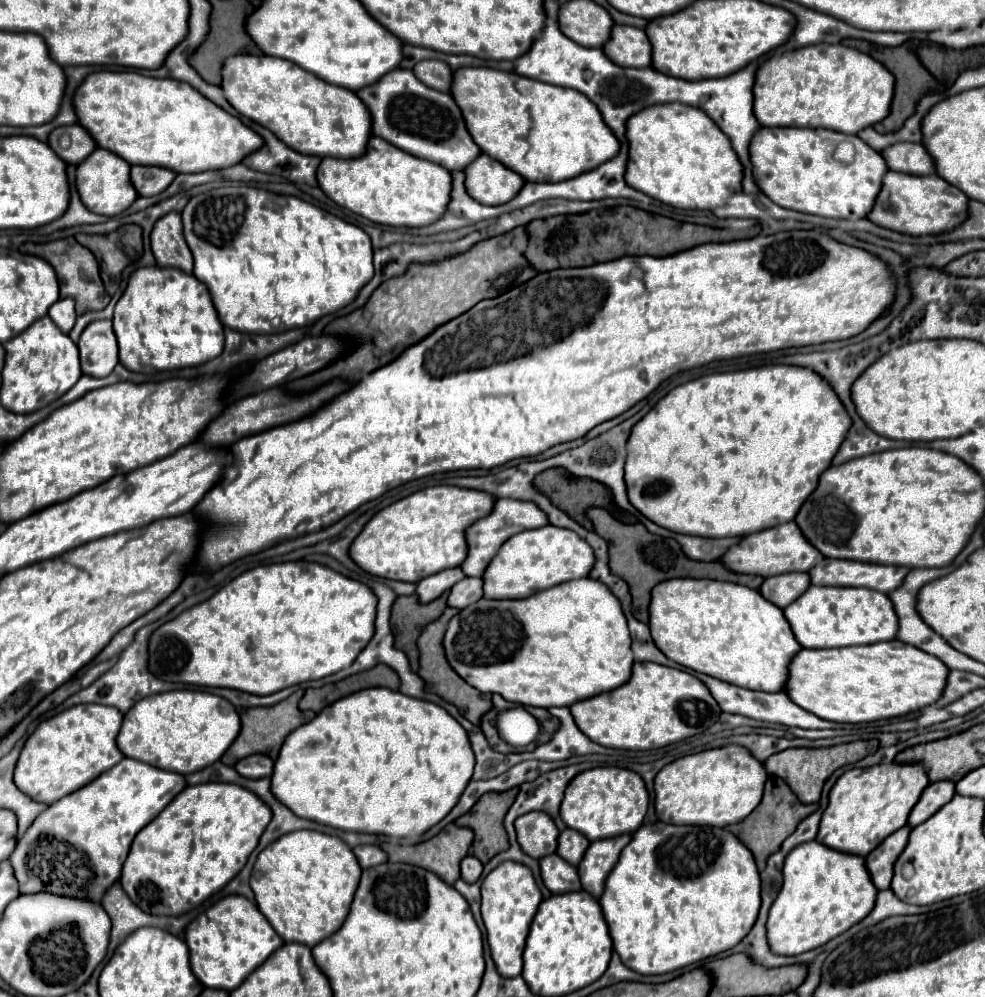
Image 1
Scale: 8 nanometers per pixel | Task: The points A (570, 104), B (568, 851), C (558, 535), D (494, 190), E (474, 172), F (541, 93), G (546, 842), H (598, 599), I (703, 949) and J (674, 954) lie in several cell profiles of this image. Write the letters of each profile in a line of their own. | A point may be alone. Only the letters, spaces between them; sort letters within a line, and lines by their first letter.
A F
B
C
D E
G
H
I J

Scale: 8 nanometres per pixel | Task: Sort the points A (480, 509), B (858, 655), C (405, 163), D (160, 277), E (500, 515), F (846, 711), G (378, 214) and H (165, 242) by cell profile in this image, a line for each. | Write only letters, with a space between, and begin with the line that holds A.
A
B F
C G
D
E
H

